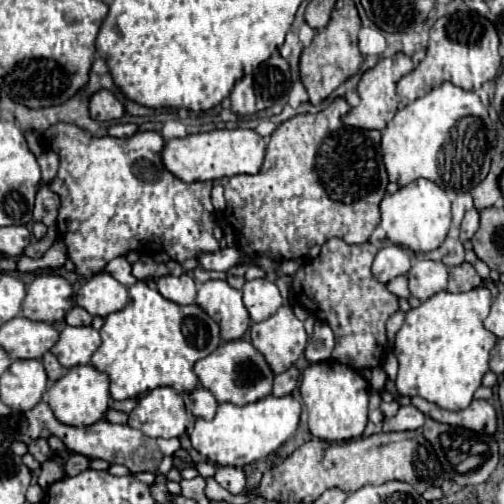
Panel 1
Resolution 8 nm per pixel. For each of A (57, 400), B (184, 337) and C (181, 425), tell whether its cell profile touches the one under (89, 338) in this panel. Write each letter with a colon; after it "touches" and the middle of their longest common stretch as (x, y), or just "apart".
A: touches (77, 365)
B: touches (97, 347)
C: apart

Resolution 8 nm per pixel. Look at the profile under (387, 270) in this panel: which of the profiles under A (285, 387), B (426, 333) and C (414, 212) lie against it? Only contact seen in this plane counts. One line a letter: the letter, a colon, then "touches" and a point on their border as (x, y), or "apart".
A: apart
B: apart
C: touches (396, 244)

